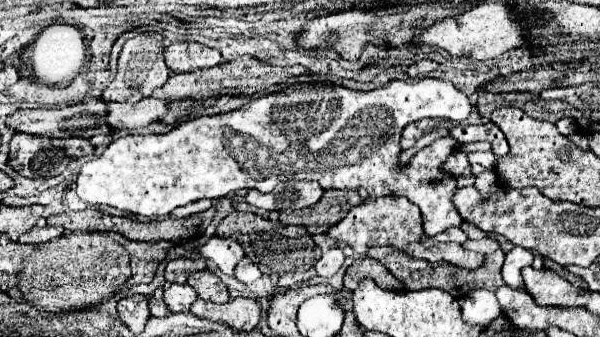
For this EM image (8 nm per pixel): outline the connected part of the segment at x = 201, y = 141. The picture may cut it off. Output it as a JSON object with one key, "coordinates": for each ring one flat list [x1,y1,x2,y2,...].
{"coordinates":[[419,78,415,82,389,80,381,88,359,92,345,86,331,86,321,82,321,100,337,100,337,112,341,112,341,116,337,116,333,124,325,126,321,136,313,134,309,138,293,138,293,130,289,130,289,136,277,132,277,128,273,128,273,120,269,120,269,108,273,108,273,94,259,96,237,110,213,116,199,116,181,122,167,134,129,134,125,138,111,142,99,158,91,158,81,166,81,172,77,176,77,194,81,200,93,206,105,204,153,220,157,216,167,216,177,206,185,206,201,198,215,200,221,196,229,196,237,188,255,188,259,192,271,192,281,180,287,178,317,180,325,190,365,188,371,198,385,194,405,196,419,206,425,234,435,236,451,226,461,226,461,214,457,212,451,200,457,188,457,181,443,170,445,160,459,145,450,137,442,137,425,150,417,152,409,160,409,164,401,166,399,140,403,128,411,122,411,118,425,118,425,96,461,96,461,92,457,92,457,88,453,86,453,82,441,78]]}

